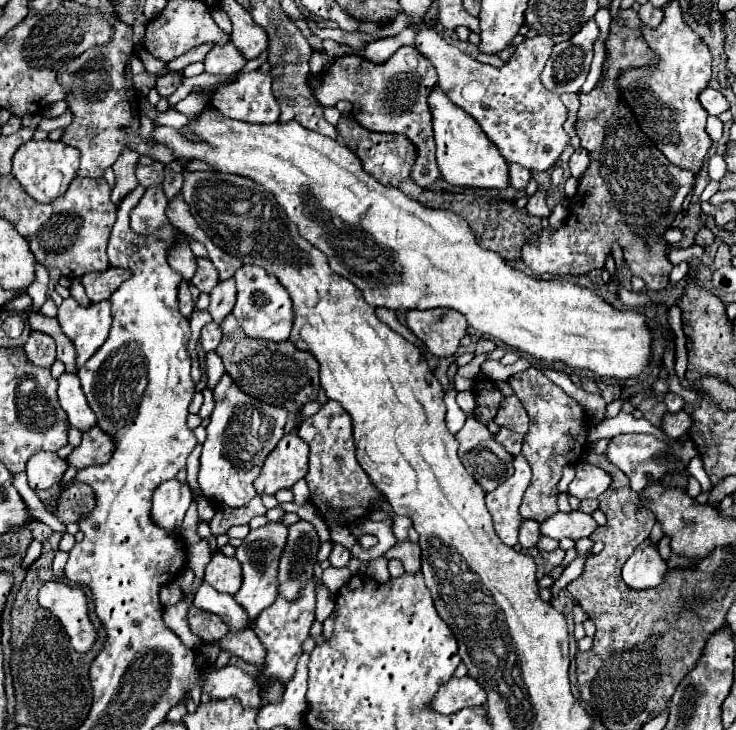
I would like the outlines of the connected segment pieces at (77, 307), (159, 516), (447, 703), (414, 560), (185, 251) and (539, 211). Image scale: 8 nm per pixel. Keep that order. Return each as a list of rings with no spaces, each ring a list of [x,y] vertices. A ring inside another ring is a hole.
[[[69,296],[59,306],[57,320],[65,336],[77,348],[77,366],[83,366],[109,336],[111,304],[105,300],[99,304],[81,306],[73,296]]]
[[[173,478],[159,484],[153,494],[153,510],[151,510],[155,524],[167,532],[179,532],[191,500],[193,500],[191,488],[185,482]]]
[[[451,678],[445,686],[439,688],[439,692],[429,702],[429,708],[433,708],[439,714],[453,714],[457,710],[463,710],[467,706],[481,706],[485,704],[485,692],[473,678]]]
[[[409,538],[397,542],[391,550],[387,550],[387,554],[384,554],[384,556],[387,556],[388,560],[401,560],[403,566],[405,566],[405,572],[419,572],[419,568],[421,568],[419,542],[411,542]]]
[[[181,242],[181,246],[173,246],[169,250],[169,264],[173,270],[177,270],[185,280],[191,280],[197,270],[197,260],[187,244]]]
[[[539,186],[537,192],[529,198],[529,202],[527,202],[527,210],[529,210],[531,216],[541,216],[541,218],[545,218],[545,216],[551,214],[551,210],[549,210],[547,204],[545,204],[545,194],[547,194],[545,188]]]

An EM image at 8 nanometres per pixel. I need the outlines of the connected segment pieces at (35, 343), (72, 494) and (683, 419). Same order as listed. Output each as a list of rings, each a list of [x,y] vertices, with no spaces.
[[[31,332],[29,340],[25,342],[27,358],[41,368],[51,368],[55,362],[55,340],[43,332]]]
[[[75,482],[73,486],[69,486],[65,490],[65,494],[61,494],[61,502],[59,502],[59,510],[55,512],[55,516],[61,522],[77,522],[81,516],[89,514],[95,508],[95,494],[91,490],[91,486],[83,484],[83,482]]]
[[[683,410],[681,412],[667,412],[663,416],[661,430],[665,432],[667,438],[677,440],[677,438],[681,438],[681,436],[685,436],[689,432],[691,424],[693,424],[693,420],[691,420],[691,416],[687,412],[683,412]]]

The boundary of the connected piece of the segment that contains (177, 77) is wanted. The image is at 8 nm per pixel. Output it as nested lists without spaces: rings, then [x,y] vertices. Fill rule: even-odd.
[[[171,72],[171,74],[167,74],[167,76],[157,78],[155,88],[157,88],[159,96],[171,96],[171,94],[177,90],[177,86],[181,84],[181,78],[183,78],[183,76],[181,76],[179,72]]]

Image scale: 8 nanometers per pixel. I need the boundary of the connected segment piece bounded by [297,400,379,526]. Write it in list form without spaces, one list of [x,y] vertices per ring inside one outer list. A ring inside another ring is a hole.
[[[327,400],[323,408],[305,418],[297,428],[299,438],[311,448],[309,452],[309,472],[305,476],[311,492],[311,502],[325,518],[327,524],[337,522],[339,525],[349,526],[353,520],[367,518],[371,510],[375,510],[375,498],[379,490],[373,488],[369,476],[355,460],[355,444],[351,432],[351,418],[349,414],[333,400]]]

